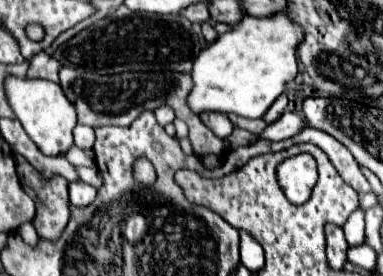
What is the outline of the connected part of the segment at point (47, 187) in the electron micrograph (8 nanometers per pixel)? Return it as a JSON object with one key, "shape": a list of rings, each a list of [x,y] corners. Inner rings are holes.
{"shape":[[[16,156],[16,170],[22,188],[36,202],[36,216],[32,222],[36,226],[38,236],[56,240],[70,220],[68,182],[60,176],[44,180],[22,156]]]}

